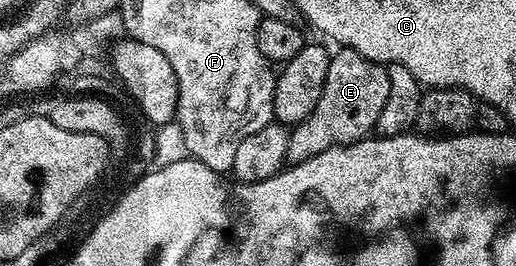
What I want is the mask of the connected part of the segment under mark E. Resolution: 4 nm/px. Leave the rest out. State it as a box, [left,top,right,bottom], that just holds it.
[285,47,389,165]

